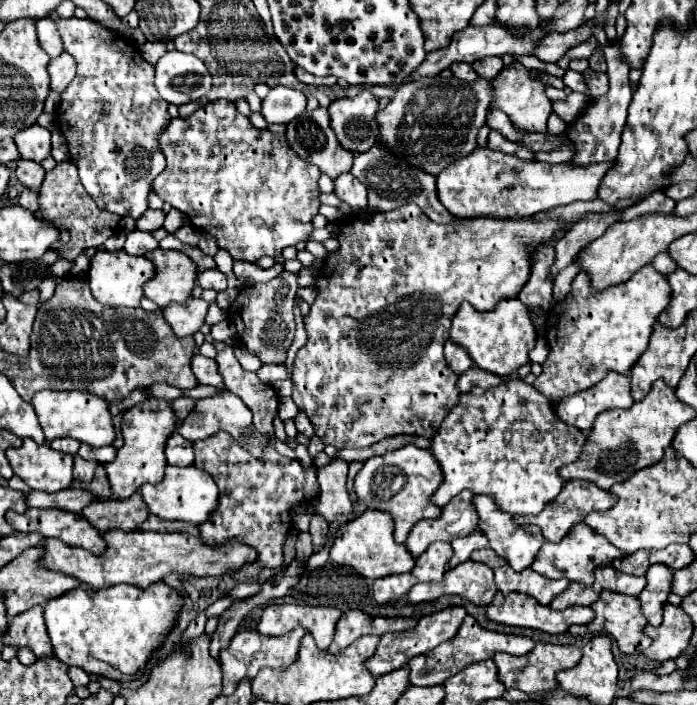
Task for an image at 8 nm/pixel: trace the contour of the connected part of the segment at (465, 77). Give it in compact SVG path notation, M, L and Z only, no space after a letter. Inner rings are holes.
M452 64L452 72L462 82L476 82L476 78L478 78L472 64Z

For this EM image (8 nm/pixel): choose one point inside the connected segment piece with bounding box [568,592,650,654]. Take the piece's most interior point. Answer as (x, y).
(630, 621)

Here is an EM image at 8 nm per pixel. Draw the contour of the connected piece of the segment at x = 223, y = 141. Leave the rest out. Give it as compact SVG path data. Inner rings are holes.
M210 102L188 118L172 118L158 142L166 156L166 170L156 176L152 184L154 192L172 208L180 210L196 230L214 236L218 248L226 250L232 260L258 262L262 256L274 258L280 256L286 246L306 242L312 234L312 218L320 208L320 170L314 164L302 160L290 148L284 134L254 128L232 102Z

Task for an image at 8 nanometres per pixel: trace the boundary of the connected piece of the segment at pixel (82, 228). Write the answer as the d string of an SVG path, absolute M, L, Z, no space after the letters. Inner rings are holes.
M72 160L60 162L56 164L54 170L46 172L38 200L40 200L38 216L46 218L52 224L58 224L58 228L66 226L72 234L72 240L66 246L62 242L56 242L56 246L60 248L60 258L66 258L66 260L74 260L76 256L80 256L84 248L102 246L120 226L120 218L116 214L100 210L96 202L88 196L88 192L84 192L84 186L80 184L80 178L78 178L78 168L76 164L72 164Z

